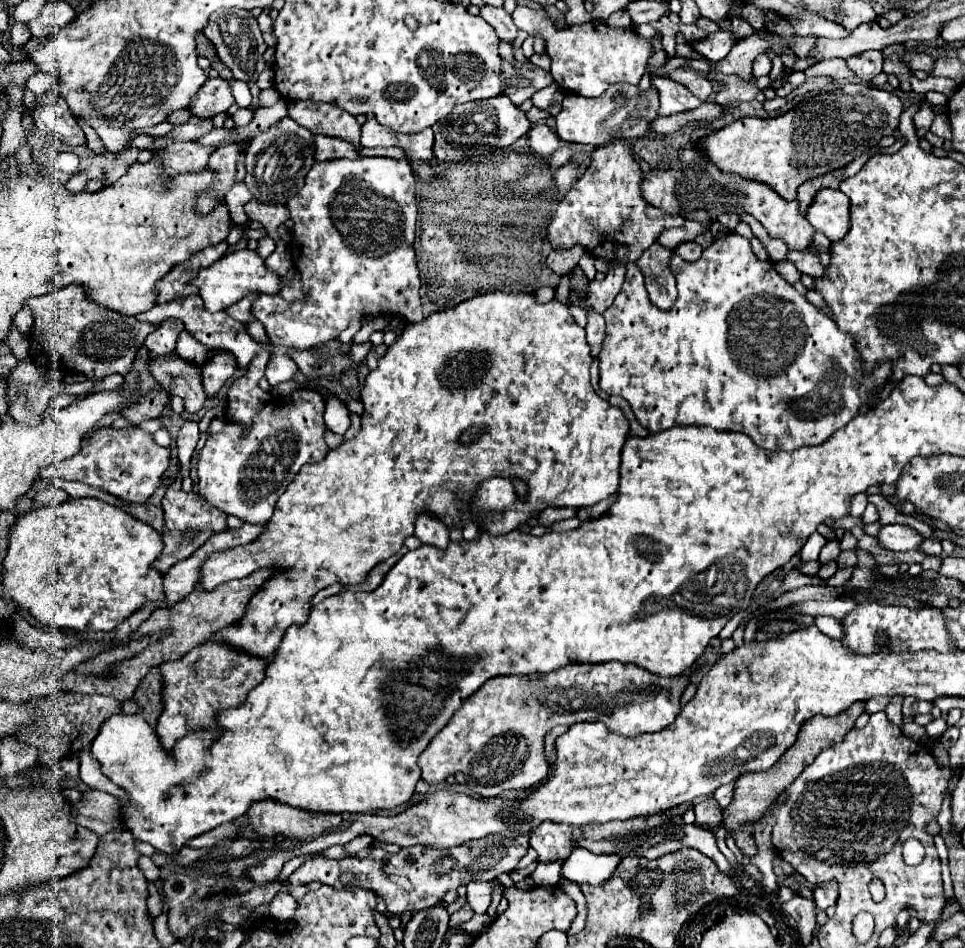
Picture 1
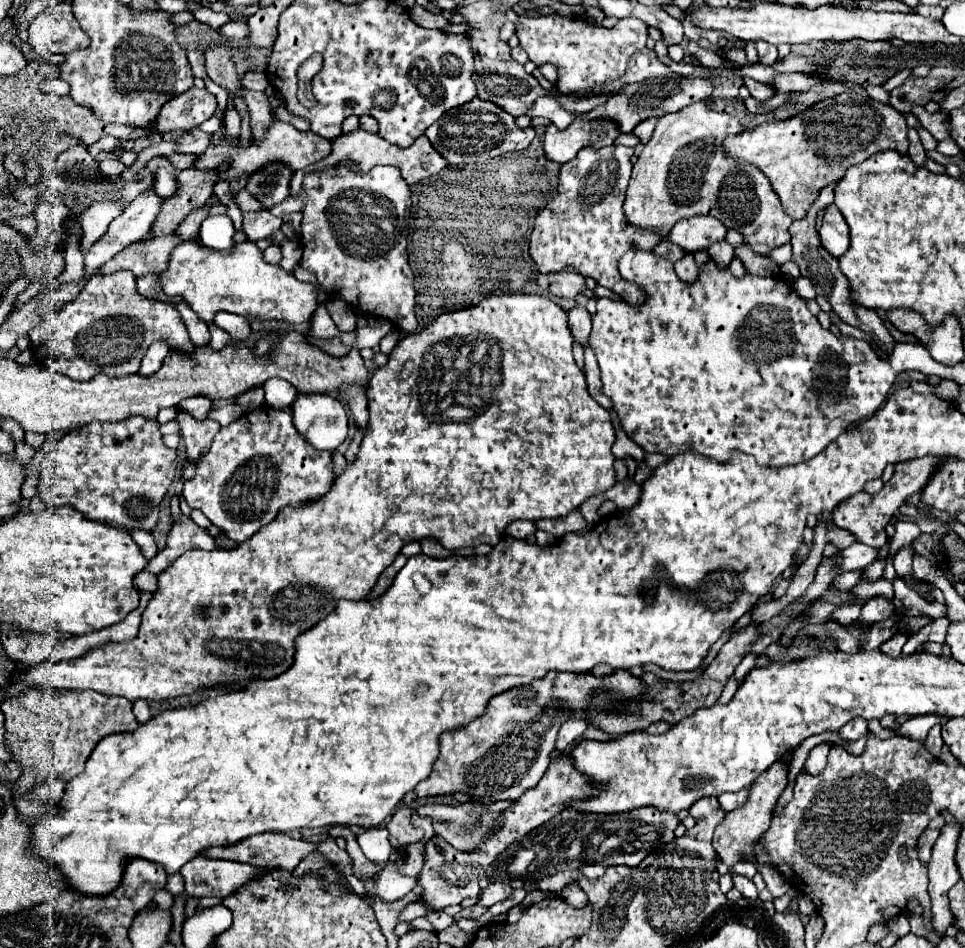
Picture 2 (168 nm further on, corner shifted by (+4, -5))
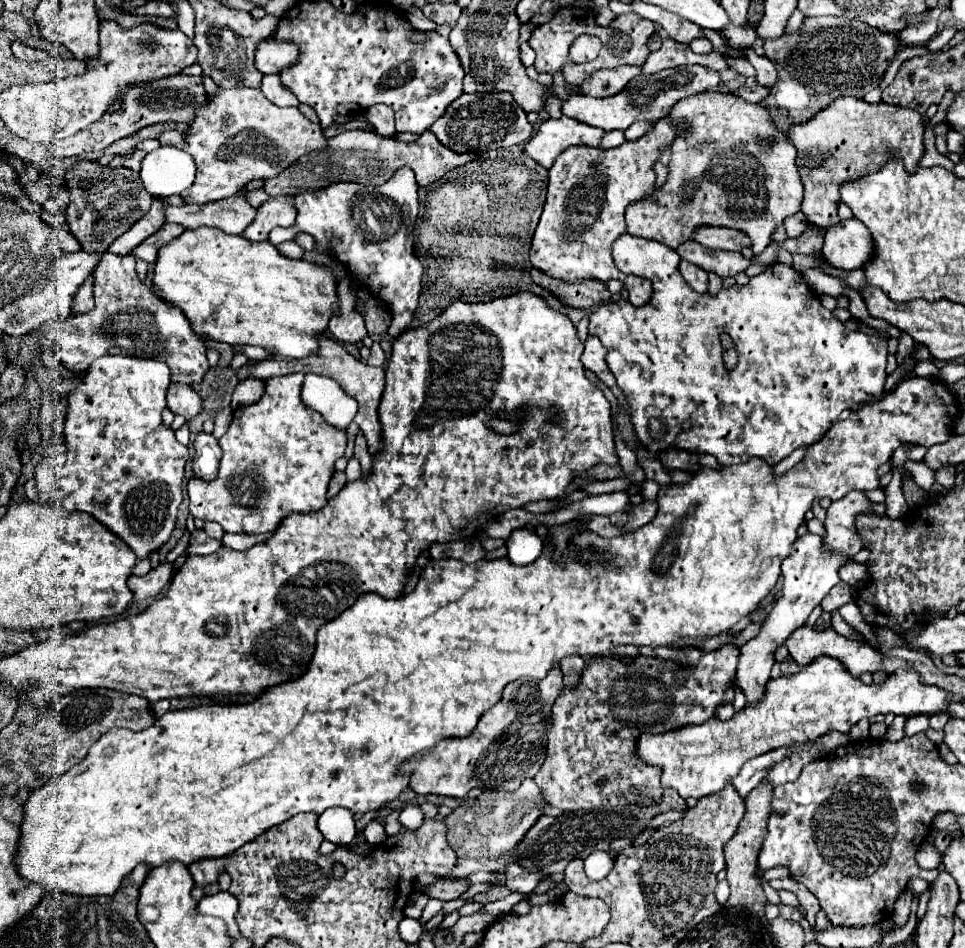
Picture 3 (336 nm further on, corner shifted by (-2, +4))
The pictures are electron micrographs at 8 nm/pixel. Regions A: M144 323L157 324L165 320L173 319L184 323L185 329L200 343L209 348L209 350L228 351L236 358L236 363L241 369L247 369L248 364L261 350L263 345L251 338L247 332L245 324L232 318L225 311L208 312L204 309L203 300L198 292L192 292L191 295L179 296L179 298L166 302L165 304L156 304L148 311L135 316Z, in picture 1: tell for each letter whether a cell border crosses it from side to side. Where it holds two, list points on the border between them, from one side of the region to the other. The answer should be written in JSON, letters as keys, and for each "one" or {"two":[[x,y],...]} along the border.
{"A":"one"}

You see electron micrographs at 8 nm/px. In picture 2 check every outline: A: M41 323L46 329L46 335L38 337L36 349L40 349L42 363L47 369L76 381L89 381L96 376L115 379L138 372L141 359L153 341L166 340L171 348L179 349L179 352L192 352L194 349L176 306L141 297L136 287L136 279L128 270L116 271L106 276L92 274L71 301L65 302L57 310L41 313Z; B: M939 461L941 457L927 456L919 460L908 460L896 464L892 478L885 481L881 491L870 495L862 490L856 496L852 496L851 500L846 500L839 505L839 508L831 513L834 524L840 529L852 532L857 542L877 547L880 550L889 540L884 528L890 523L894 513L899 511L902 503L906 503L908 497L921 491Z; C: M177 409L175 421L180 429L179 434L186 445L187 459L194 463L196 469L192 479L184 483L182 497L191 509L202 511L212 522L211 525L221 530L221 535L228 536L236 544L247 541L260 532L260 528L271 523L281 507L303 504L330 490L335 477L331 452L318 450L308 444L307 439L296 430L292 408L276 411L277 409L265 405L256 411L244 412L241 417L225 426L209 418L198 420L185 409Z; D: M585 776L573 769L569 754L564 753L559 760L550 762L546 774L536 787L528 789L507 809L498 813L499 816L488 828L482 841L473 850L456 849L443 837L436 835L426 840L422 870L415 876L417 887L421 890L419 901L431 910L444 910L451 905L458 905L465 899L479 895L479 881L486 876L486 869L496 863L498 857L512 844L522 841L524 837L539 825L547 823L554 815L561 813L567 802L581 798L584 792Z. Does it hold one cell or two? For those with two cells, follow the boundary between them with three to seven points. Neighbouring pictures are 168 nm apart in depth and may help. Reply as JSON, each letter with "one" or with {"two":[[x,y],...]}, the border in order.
{"A":"one","B":"one","C":{"two":[[221,426],[213,436],[209,448],[193,462]]},"D":"one"}

